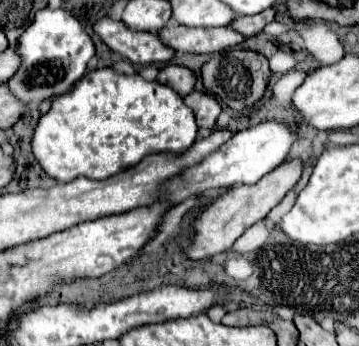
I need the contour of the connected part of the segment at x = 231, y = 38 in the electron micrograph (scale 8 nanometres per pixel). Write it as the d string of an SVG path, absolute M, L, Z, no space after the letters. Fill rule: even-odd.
M169 25L163 27L157 35L167 47L181 53L217 53L245 41L245 37L233 31L231 27L203 29L203 27Z

